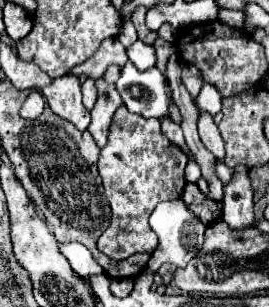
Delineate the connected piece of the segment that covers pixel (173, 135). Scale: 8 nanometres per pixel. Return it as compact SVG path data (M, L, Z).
M171 119L167 121L161 121L161 129L163 129L163 135L173 143L173 145L177 145L189 159L191 159L191 151L189 151L189 147L187 147L187 143L185 143L185 137L183 137L183 131L181 131L181 127L177 125L177 123L173 123Z

